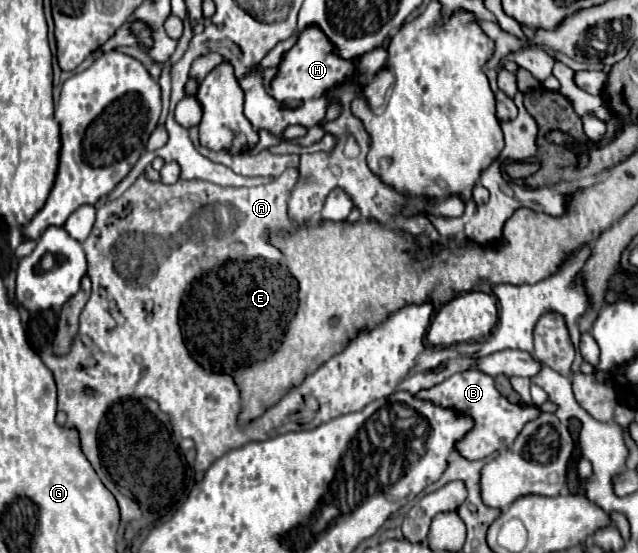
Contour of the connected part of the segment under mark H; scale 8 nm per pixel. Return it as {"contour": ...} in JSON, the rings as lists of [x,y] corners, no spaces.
{"contour":[[[310,24],[300,32],[296,44],[282,54],[282,60],[270,84],[270,96],[282,102],[282,106],[286,108],[298,108],[308,100],[324,96],[336,86],[354,84],[358,94],[368,102],[368,106],[378,108],[384,104],[384,94],[392,86],[392,82],[394,74],[388,68],[388,52],[384,48],[376,48],[368,54],[362,54],[356,60],[344,60],[336,54],[336,48],[328,40],[328,36],[318,26]]]}

